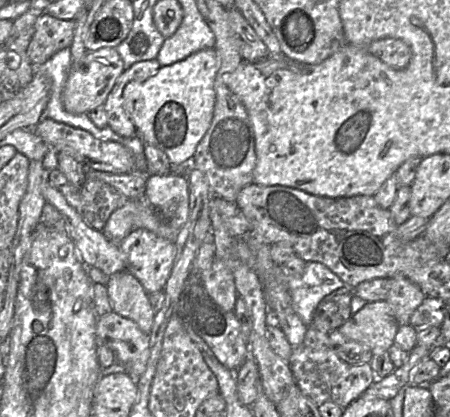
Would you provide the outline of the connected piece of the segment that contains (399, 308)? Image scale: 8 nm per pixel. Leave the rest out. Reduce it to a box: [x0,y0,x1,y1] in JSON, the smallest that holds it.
[386,276,426,326]

